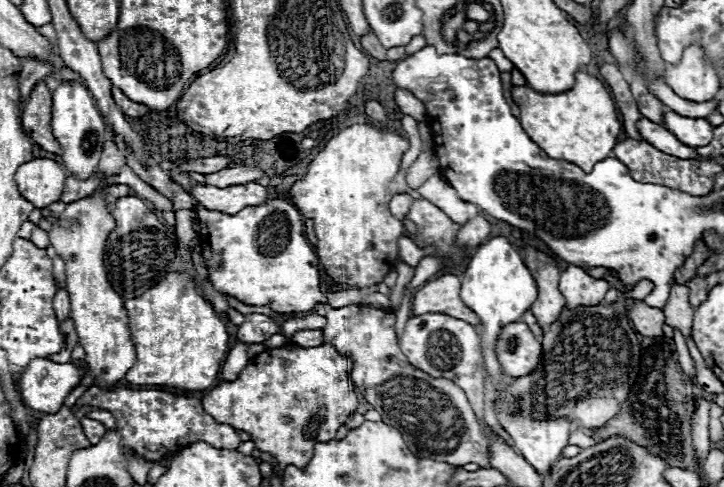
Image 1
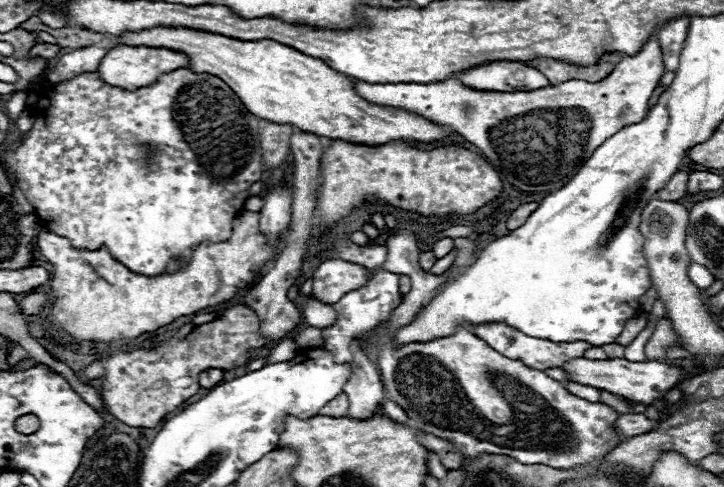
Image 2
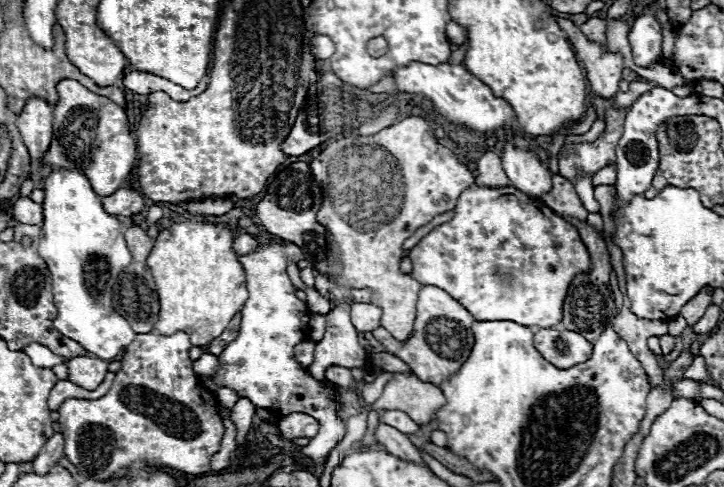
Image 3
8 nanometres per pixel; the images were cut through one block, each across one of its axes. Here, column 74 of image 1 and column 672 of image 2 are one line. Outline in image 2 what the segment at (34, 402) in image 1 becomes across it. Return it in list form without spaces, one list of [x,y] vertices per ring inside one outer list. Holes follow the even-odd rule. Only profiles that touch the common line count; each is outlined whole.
[[[578,358],[578,360],[570,360],[566,364],[560,366],[566,374],[570,382],[578,382],[584,386],[594,386],[598,390],[606,390],[618,396],[624,396],[632,402],[638,404],[650,404],[652,400],[664,396],[670,388],[674,388],[680,380],[686,378],[686,370],[678,368],[678,366],[670,366],[670,364],[662,364],[662,362],[630,362],[626,358],[606,358],[606,360],[588,360],[588,358]]]

